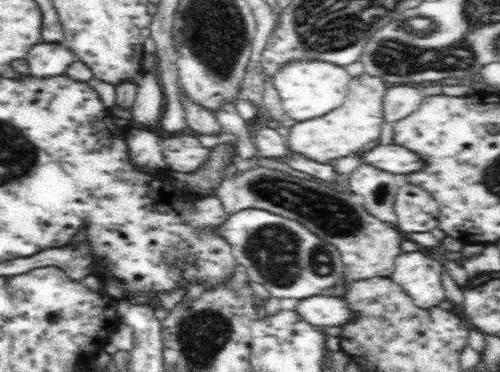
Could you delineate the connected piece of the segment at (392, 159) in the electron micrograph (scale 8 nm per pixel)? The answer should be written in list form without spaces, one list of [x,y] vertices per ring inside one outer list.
[[[380,144],[354,156],[364,164],[372,164],[382,171],[398,176],[412,174],[423,167],[423,159],[420,155],[396,144]]]

